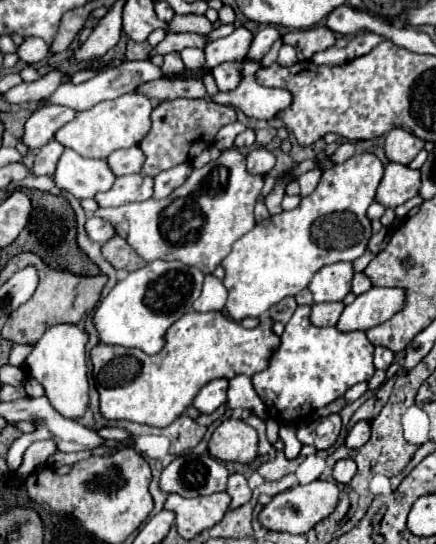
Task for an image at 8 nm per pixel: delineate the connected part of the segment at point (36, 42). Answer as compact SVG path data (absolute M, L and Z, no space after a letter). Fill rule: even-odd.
M26 38L24 44L18 48L18 56L26 64L36 64L36 62L44 60L48 56L48 52L50 52L48 44L42 38Z

